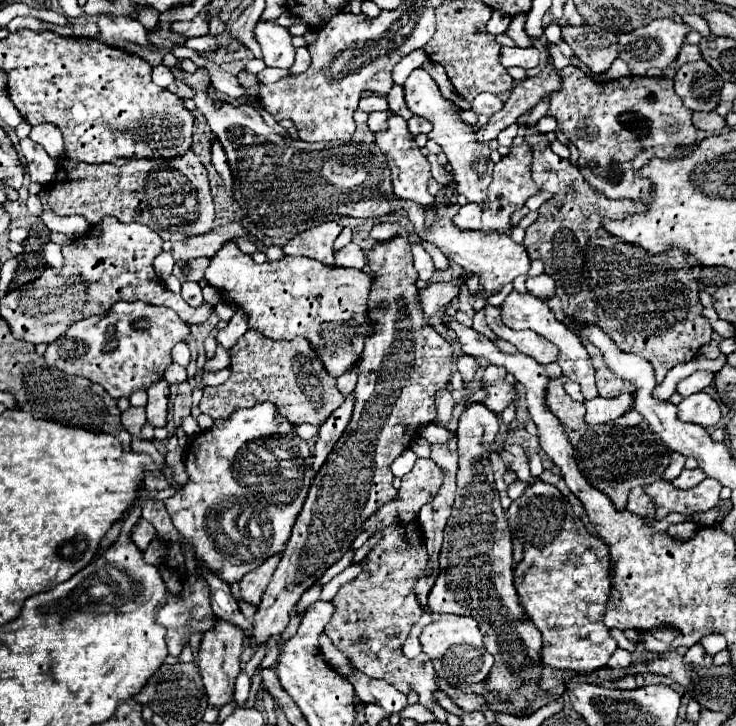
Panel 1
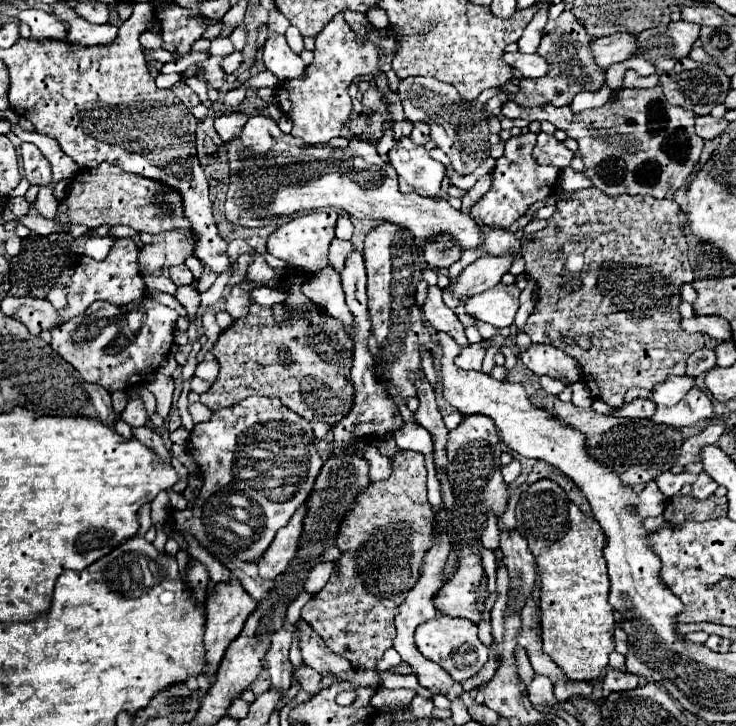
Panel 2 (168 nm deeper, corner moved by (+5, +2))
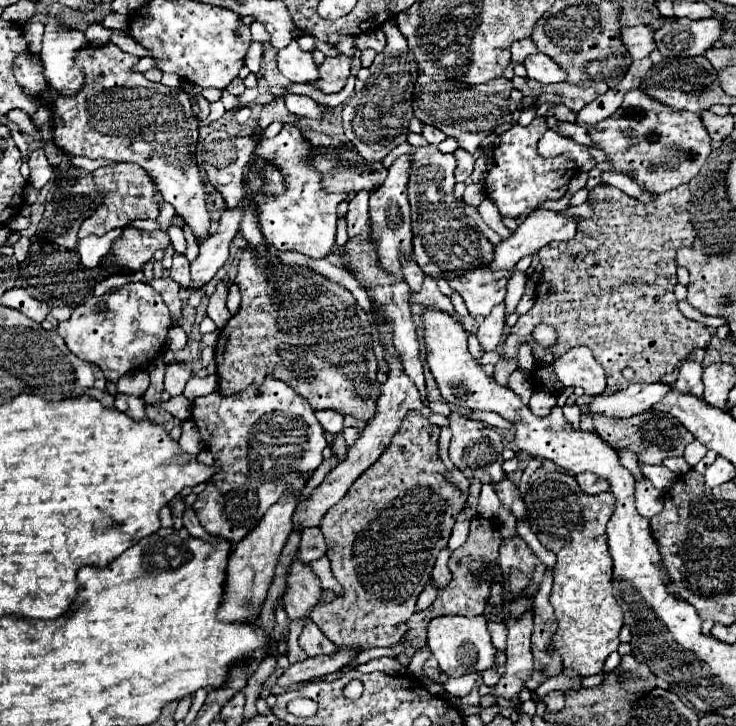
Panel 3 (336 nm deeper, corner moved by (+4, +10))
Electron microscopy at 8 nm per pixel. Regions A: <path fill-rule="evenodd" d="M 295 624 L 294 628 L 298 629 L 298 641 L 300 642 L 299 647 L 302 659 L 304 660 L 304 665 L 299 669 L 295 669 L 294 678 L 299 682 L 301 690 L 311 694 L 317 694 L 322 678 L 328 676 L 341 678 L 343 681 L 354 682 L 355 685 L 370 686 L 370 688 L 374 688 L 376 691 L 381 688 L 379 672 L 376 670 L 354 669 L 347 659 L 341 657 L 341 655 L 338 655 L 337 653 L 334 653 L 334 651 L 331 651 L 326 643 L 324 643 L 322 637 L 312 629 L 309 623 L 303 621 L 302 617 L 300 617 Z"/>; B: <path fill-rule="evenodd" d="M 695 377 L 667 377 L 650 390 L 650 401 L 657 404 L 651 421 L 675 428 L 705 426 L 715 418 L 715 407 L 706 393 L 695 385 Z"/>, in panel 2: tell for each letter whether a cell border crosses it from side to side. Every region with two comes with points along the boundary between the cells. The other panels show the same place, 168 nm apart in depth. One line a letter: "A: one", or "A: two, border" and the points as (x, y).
A: two, border (304, 664), (314, 671), (323, 677)
B: two, border (694, 383), (681, 399), (671, 406), (657, 405)

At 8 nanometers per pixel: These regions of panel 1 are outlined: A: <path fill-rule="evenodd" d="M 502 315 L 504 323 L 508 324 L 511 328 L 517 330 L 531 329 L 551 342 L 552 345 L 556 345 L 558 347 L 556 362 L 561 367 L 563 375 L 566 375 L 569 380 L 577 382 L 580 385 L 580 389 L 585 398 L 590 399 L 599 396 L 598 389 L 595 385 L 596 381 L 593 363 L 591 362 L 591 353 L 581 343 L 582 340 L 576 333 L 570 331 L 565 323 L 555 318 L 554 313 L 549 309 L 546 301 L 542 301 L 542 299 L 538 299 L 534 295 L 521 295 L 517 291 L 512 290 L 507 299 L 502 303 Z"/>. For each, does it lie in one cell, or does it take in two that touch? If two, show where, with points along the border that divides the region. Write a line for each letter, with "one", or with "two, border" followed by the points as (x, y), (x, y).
A: one

